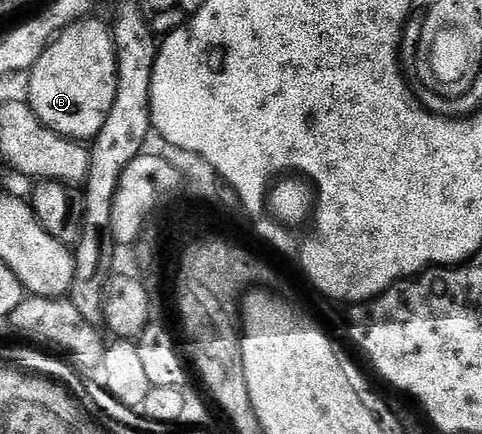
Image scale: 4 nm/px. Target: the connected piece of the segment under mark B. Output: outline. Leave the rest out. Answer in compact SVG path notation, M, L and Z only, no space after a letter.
M97 16L81 18L62 30L52 42L46 46L43 56L28 71L29 107L39 116L39 120L47 128L70 140L92 140L97 137L99 128L103 128L103 120L111 112L111 104L115 104L115 88L117 87L117 53L113 43L113 31L108 21L100 22Z

